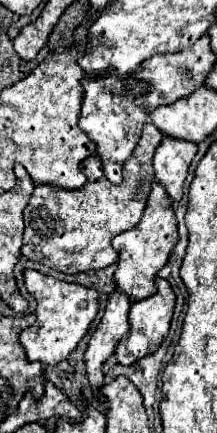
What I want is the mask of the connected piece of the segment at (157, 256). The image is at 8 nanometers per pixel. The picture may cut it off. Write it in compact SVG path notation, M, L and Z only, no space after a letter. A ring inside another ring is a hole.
M152 183L152 191L148 195L148 205L144 209L142 221L134 229L116 235L112 241L112 247L120 255L118 269L114 273L118 291L128 293L132 301L140 301L154 295L156 293L154 277L166 265L168 255L174 249L176 241L178 241L178 225L172 209L172 199L168 199L168 193L164 191L164 187L160 187L160 183Z

